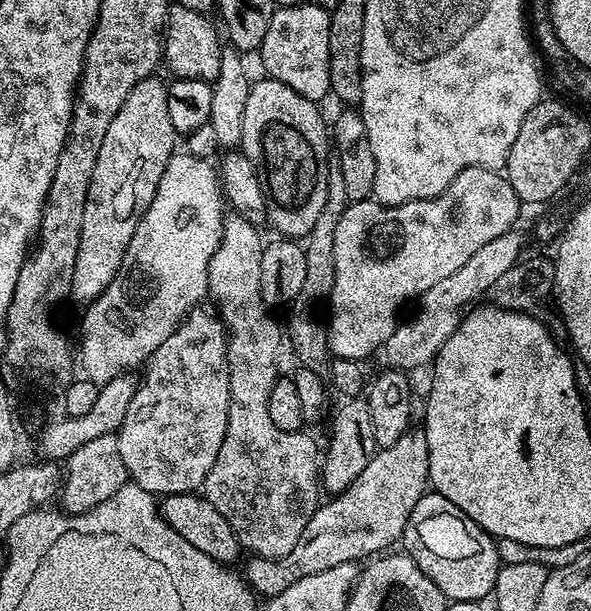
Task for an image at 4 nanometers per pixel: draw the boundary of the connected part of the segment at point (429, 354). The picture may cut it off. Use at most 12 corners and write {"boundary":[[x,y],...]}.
{"boundary":[[518,232],[486,242],[430,286],[378,353],[427,369],[465,309],[521,259]]}

